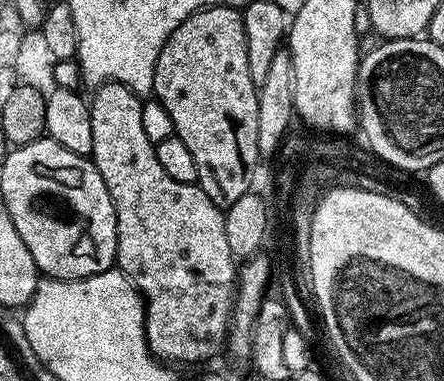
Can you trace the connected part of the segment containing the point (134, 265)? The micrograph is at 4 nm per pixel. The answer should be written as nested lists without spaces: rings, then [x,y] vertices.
[[[104,82],[92,91],[93,98],[89,102],[91,112],[91,144],[93,153],[91,161],[103,176],[103,184],[107,184],[107,192],[113,201],[115,216],[117,217],[117,261],[116,269],[133,281],[142,298],[145,300],[145,339],[153,357],[166,363],[173,362],[209,362],[220,350],[227,346],[229,328],[233,316],[233,296],[235,293],[235,259],[227,244],[227,232],[225,231],[225,215],[222,207],[216,206],[208,196],[201,191],[201,187],[191,182],[177,182],[171,176],[167,176],[163,164],[159,164],[156,145],[147,138],[143,132],[142,99],[131,88],[127,88],[118,82]]]

